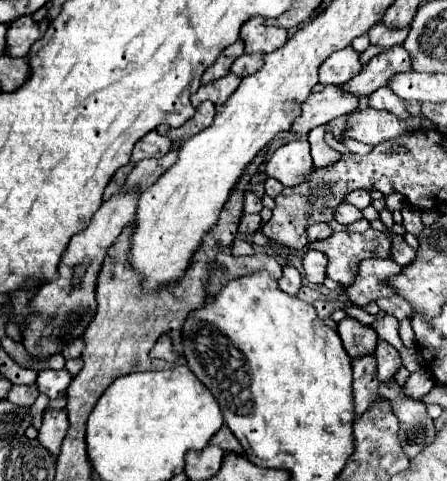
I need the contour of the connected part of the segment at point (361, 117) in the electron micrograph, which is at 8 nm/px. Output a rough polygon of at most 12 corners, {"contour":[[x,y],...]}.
{"contour":[[364,103],[346,115],[342,137],[368,145],[422,127]]}

